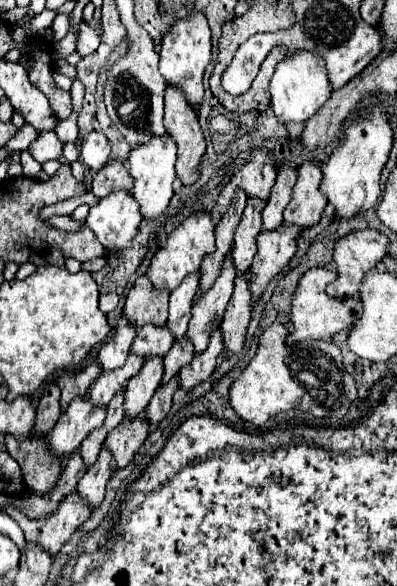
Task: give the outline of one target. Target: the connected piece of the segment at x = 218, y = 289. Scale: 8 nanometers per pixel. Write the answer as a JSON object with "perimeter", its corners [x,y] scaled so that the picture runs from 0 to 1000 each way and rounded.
{"perimeter":[[[582,432],[567,439],[552,473],[531,486],[526,497],[511,500],[511,507],[486,520],[486,541],[476,548],[476,565],[471,575],[481,575],[491,589],[491,602],[516,599],[521,582],[531,575],[531,561],[562,544],[567,524],[582,510],[587,500],[587,476],[597,462],[582,442]]]}

